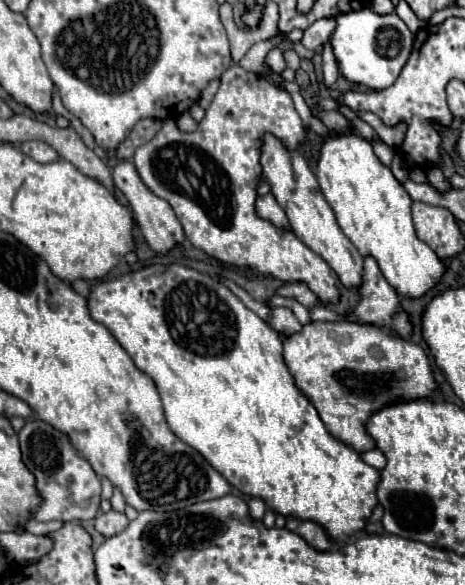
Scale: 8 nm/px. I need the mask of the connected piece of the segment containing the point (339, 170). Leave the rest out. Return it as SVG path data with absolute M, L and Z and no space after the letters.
M352 134L326 138L316 176L342 232L364 258L374 256L374 260L378 260L382 274L398 296L422 298L428 290L440 284L446 266L428 244L418 240L410 216L412 200L394 178L392 170L376 158L368 140Z

